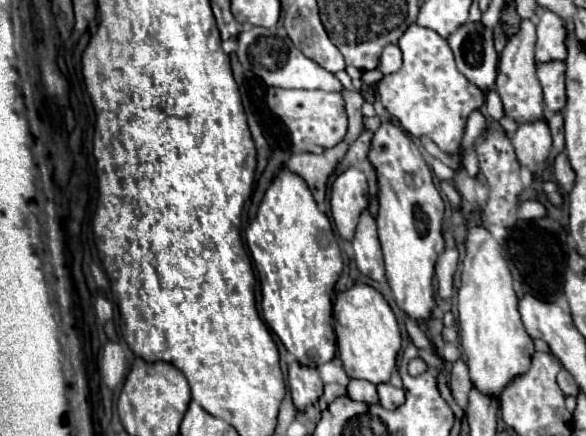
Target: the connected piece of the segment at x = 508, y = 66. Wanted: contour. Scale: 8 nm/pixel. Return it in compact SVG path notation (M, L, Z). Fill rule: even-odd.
M529 19L521 21L521 31L513 35L499 59L499 71L497 71L497 83L495 89L503 101L503 111L509 119L515 123L531 123L531 121L543 121L543 89L539 85L539 79L535 75L535 25Z

